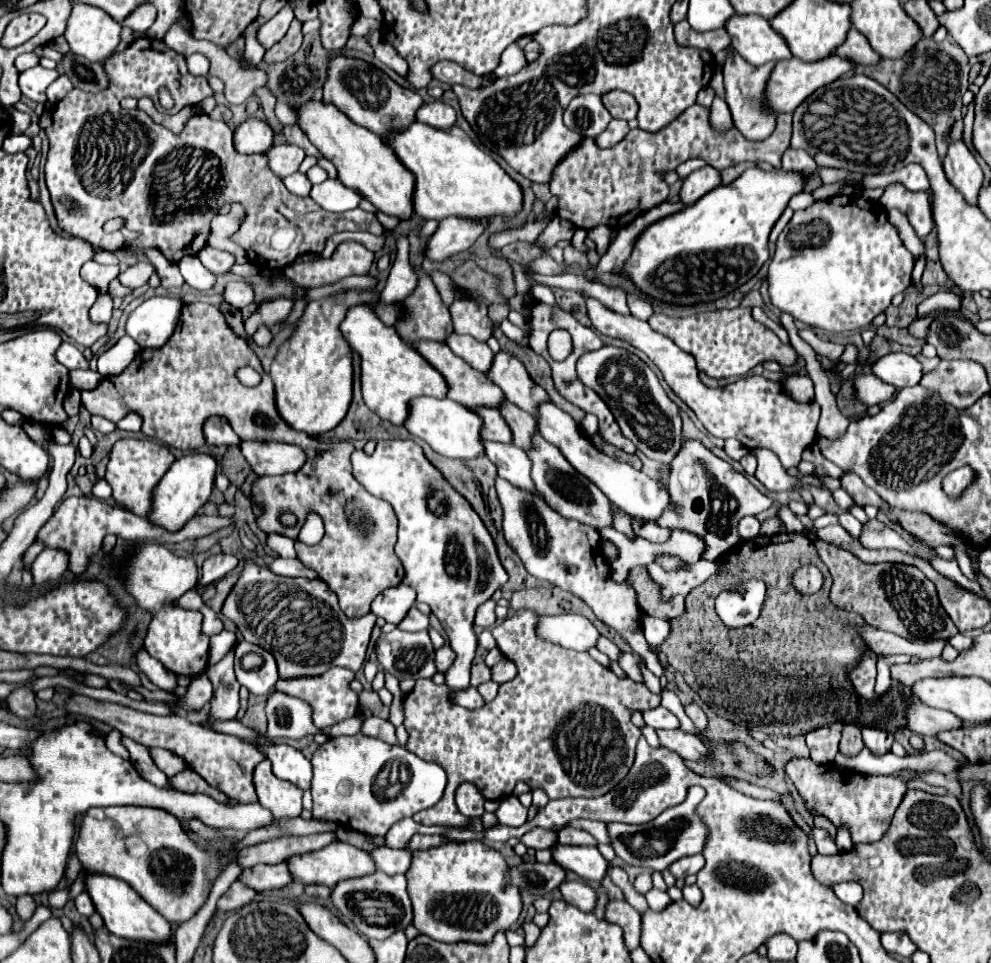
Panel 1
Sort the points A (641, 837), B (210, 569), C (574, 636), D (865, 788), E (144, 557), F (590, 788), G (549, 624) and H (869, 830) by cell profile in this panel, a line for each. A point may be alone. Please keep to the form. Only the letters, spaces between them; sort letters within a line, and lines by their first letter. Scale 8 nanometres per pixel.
A
B
C G
D H
E
F

